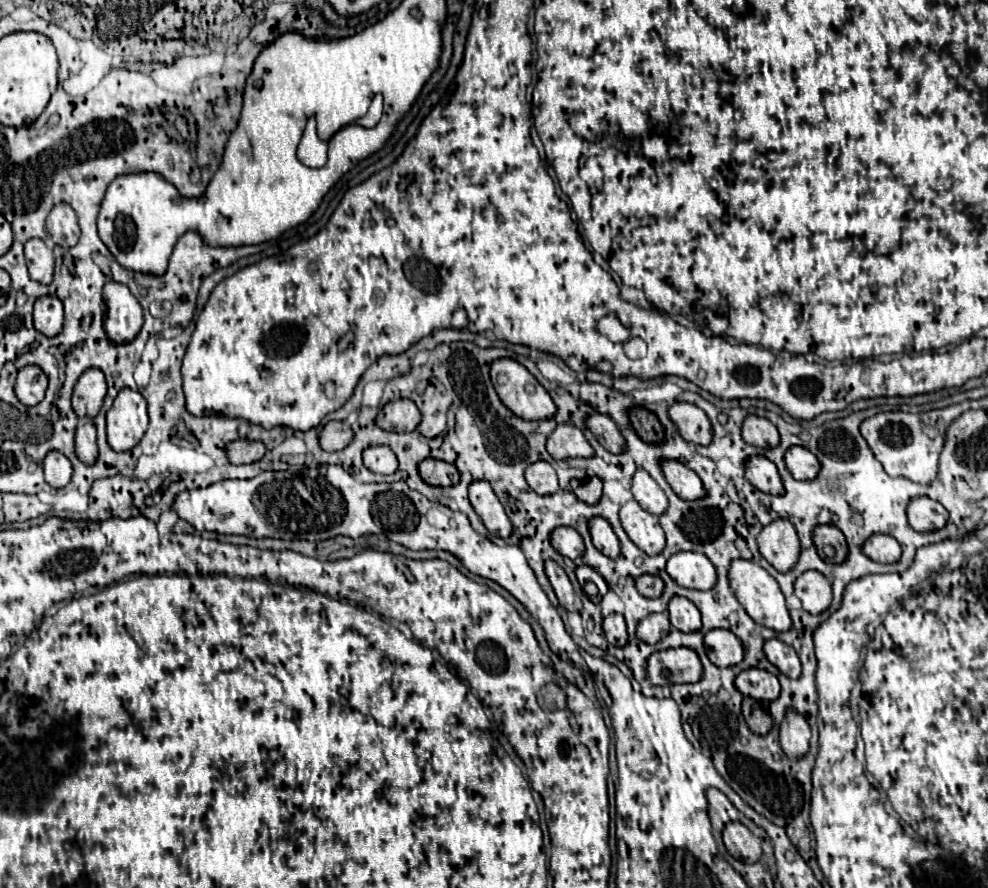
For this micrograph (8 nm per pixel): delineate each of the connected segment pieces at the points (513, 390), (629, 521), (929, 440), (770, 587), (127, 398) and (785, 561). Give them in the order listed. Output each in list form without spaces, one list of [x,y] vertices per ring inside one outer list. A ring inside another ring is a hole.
[[[496,359],[490,371],[492,385],[502,403],[522,419],[552,419],[556,405],[548,391],[514,359]]]
[[[636,499],[626,501],[620,507],[620,521],[628,537],[648,555],[658,555],[666,547],[666,537],[658,519],[644,511]]]
[[[956,405],[918,415],[892,411],[892,413],[878,413],[866,419],[860,425],[860,431],[890,477],[906,477],[914,483],[930,485],[938,473],[938,457],[946,441],[946,429],[954,419],[956,419]]]
[[[736,559],[732,561],[730,565],[730,585],[740,601],[740,605],[746,609],[746,613],[760,625],[768,627],[768,629],[774,629],[778,633],[782,631],[790,631],[792,629],[792,619],[790,619],[790,613],[786,609],[786,603],[784,603],[784,595],[776,583],[776,579],[766,571],[762,569],[760,565],[752,563],[752,561],[746,561],[746,559]]]
[[[124,389],[114,399],[114,405],[106,413],[108,443],[114,451],[130,451],[138,445],[148,427],[146,399],[140,391]]]
[[[776,519],[758,535],[758,549],[762,557],[780,573],[790,571],[800,557],[800,539],[788,519]]]

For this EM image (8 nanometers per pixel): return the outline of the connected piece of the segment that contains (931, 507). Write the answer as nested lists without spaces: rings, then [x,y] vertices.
[[[916,497],[908,505],[908,521],[914,531],[938,531],[948,523],[948,511],[930,497]]]

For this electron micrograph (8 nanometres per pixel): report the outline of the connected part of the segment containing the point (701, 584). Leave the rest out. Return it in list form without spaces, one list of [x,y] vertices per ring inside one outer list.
[[[680,551],[668,559],[668,575],[688,589],[712,589],[716,585],[716,567],[704,553]]]

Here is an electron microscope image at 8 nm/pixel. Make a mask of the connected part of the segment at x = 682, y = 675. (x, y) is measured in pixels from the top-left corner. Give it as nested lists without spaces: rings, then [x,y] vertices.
[[[688,647],[656,651],[648,659],[648,675],[654,685],[698,683],[702,679],[702,661]]]

